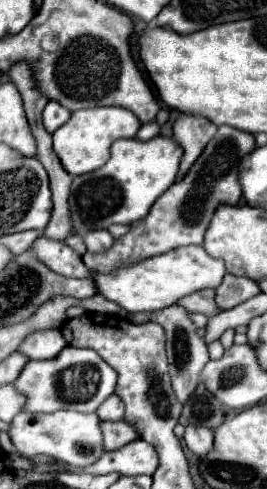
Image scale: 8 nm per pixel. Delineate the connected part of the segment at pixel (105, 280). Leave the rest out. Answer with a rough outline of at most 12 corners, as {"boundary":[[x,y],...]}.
{"boundary":[[198,245],[92,271],[128,313],[158,311],[226,275]]}

